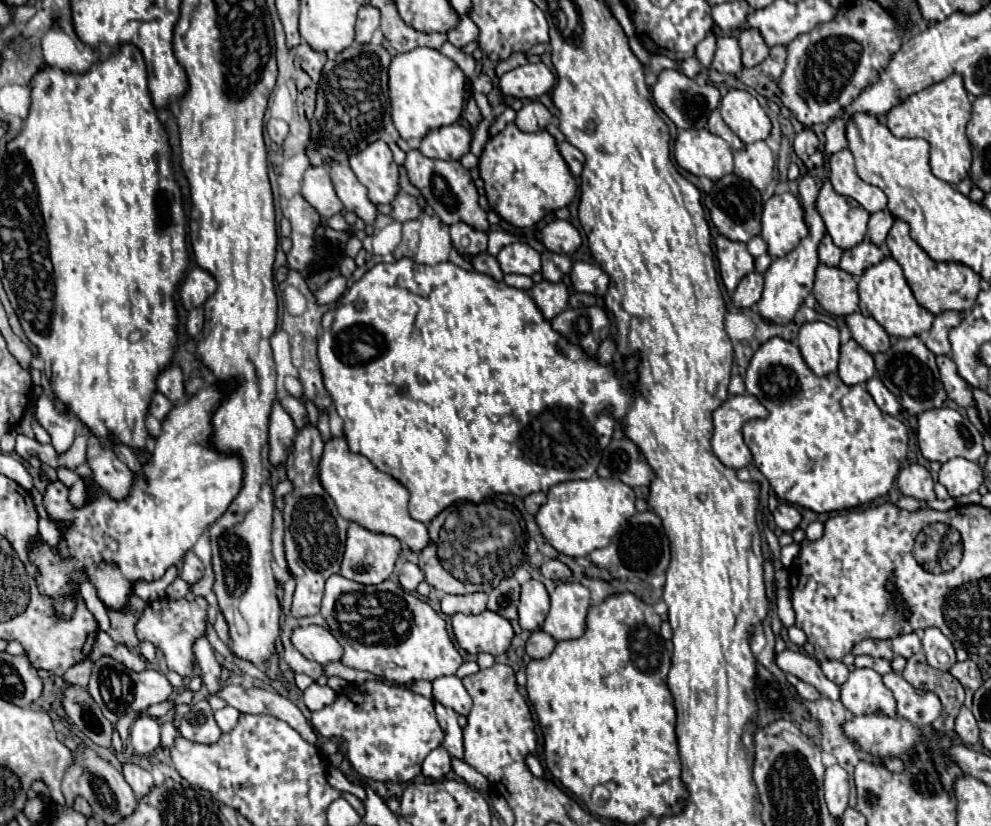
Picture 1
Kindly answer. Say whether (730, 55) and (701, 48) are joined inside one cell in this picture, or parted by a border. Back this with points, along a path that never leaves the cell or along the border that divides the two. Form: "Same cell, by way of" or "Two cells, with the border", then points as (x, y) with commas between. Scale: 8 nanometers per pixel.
Two cells, with the border (709, 69), (715, 55), (717, 35)

